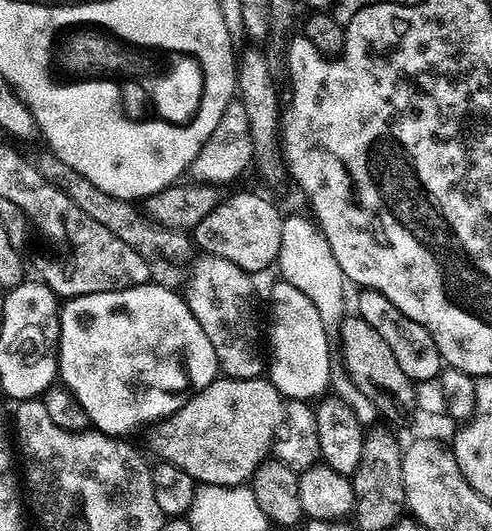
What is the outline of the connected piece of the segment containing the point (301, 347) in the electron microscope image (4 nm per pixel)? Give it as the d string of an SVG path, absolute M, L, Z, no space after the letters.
M276 279L268 297L272 300L272 326L269 329L267 326L266 329L266 345L270 350L270 360L266 365L268 380L285 399L311 402L312 397L323 398L332 379L334 353L332 354L328 350L330 338L326 327L322 327L322 319L318 316L318 307L314 307L314 303L310 303L310 298L302 295L302 291L298 291L298 287L290 287L290 283L286 283L282 279Z

